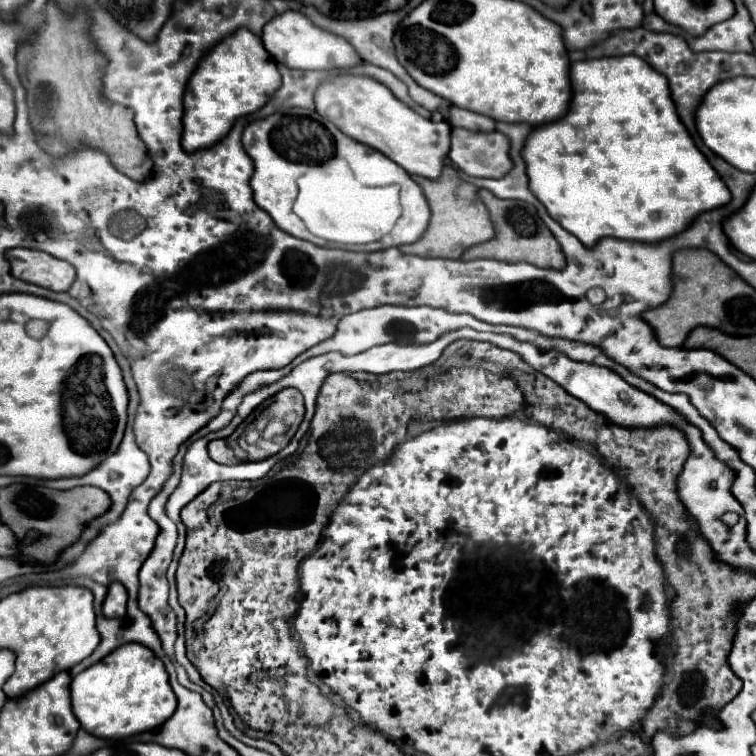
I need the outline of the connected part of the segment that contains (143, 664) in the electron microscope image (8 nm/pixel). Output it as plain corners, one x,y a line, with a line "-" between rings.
139,643
115,649
103,661
79,673
71,683
73,713
81,727
99,739
125,739
163,725
177,707
165,665

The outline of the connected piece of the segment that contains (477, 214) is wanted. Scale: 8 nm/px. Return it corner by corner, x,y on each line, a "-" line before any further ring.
445,167
437,181
423,179
423,177
413,177
413,179
419,183
419,187
423,189
423,193
429,201
431,221
429,221
429,227
427,227
423,239
419,239
419,243
401,247
401,253
419,255
419,257
459,259
463,255
463,251
467,251
469,247
487,243
491,237
495,237
493,223
489,219
489,211
477,195
479,187
459,179
459,173
453,167

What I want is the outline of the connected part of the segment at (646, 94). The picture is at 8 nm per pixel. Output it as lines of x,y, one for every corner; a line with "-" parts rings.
627,55
623,59
587,59
587,61
577,61
571,63
571,85
573,85
573,99
571,99
571,109
567,117
547,123
543,127
535,127
531,135
525,141
523,147
523,159
527,165
527,175
529,175
529,189
531,193
545,205
549,215
569,233
573,233
585,247
595,247
601,239
605,237
615,237
623,241
637,241
637,243
661,243
667,241
679,233
683,233
697,215
723,207
731,201
731,193
723,179
717,175
717,171
709,165
705,155
695,147
689,131
683,127
675,103
671,103
671,91
667,79
659,75
655,69
651,69
643,59
635,59
633,55

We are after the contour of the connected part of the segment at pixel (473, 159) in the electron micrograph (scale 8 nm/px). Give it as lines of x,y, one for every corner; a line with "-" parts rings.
453,127
449,159
471,177
499,179
513,167
509,157
509,139
499,131
473,133

